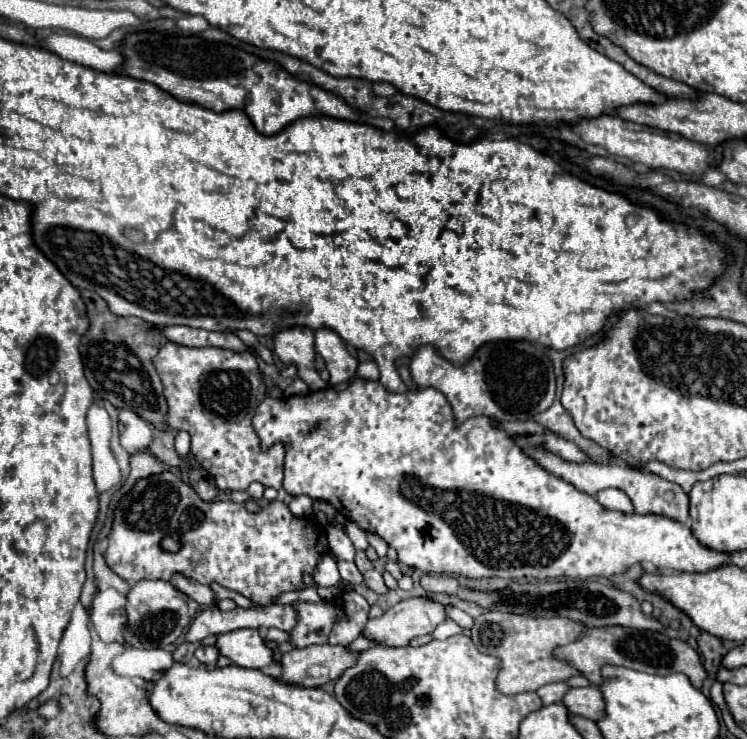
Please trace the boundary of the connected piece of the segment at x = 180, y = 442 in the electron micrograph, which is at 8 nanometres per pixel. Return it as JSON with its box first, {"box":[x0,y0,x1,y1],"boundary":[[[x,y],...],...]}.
{"box":[176,430,190,458],"boundary":[[[184,430],[176,434],[176,452],[180,458],[186,458],[190,452],[190,436]]]}

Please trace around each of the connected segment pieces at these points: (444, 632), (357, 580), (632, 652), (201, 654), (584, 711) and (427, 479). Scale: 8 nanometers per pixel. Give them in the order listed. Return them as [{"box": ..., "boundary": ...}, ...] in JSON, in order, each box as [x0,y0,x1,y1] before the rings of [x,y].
[{"box":[432,620,462,640],"boundary":[[[444,620],[444,622],[432,632],[432,636],[434,636],[436,640],[444,640],[444,638],[450,638],[450,636],[456,636],[456,634],[462,634],[462,628],[460,628],[456,622],[452,622],[452,620]]]},{"box":[338,560,362,584],"boundary":[[[338,560],[338,570],[340,570],[340,576],[342,580],[348,580],[348,582],[354,582],[354,584],[362,584],[362,574],[358,572],[356,564],[354,562],[346,562],[346,560]]]},{"box":[554,626,706,688],"boundary":[[[602,626],[602,628],[586,628],[582,634],[566,644],[566,646],[556,646],[554,648],[554,658],[568,662],[572,668],[576,668],[584,678],[588,678],[592,684],[600,684],[600,668],[606,664],[614,666],[626,666],[632,670],[648,672],[648,674],[672,674],[672,672],[682,672],[690,678],[690,682],[700,688],[706,672],[700,664],[700,656],[694,648],[690,648],[682,640],[672,640],[662,632],[648,632],[648,630],[634,630],[634,628],[624,628],[624,626]]]},{"box":[196,646,218,666],"boundary":[[[202,646],[202,648],[196,650],[196,660],[204,666],[216,666],[218,650],[214,646]]]},{"box":[562,686,604,720],"boundary":[[[584,686],[584,688],[570,688],[564,698],[562,698],[562,704],[578,714],[578,716],[584,716],[584,718],[590,718],[590,720],[598,720],[602,718],[602,710],[604,710],[604,702],[602,702],[602,694],[598,688],[594,686]]]},{"box":[252,378,728,578],"boundary":[[[356,378],[346,390],[334,392],[330,388],[308,392],[306,396],[290,396],[290,398],[272,398],[266,396],[252,418],[252,426],[260,438],[262,450],[268,450],[272,444],[282,442],[286,456],[284,456],[284,490],[292,496],[306,494],[312,500],[326,500],[330,502],[344,518],[356,522],[366,532],[378,532],[388,546],[394,546],[398,552],[398,560],[410,568],[418,568],[422,572],[452,572],[466,578],[484,578],[484,576],[500,576],[500,578],[600,578],[600,576],[614,576],[628,570],[632,564],[650,562],[660,572],[676,570],[676,572],[706,572],[714,570],[728,562],[728,554],[714,554],[714,550],[702,550],[698,542],[694,542],[694,536],[690,534],[688,524],[674,522],[672,518],[662,518],[656,514],[618,514],[614,510],[608,510],[598,504],[598,500],[586,492],[576,490],[570,486],[570,482],[562,478],[554,478],[550,472],[542,470],[530,456],[526,456],[514,440],[504,432],[490,424],[490,418],[486,416],[472,416],[466,418],[460,426],[456,426],[452,406],[448,404],[446,396],[434,388],[418,388],[416,392],[404,392],[404,394],[392,394],[388,392],[380,382],[372,380],[360,380]]]}]

